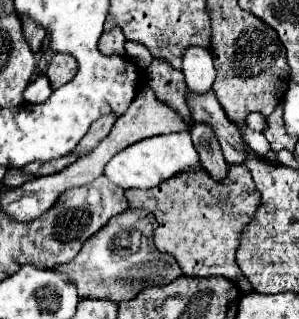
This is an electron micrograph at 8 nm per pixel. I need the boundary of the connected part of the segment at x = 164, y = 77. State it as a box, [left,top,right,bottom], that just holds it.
[148,61,194,125]

